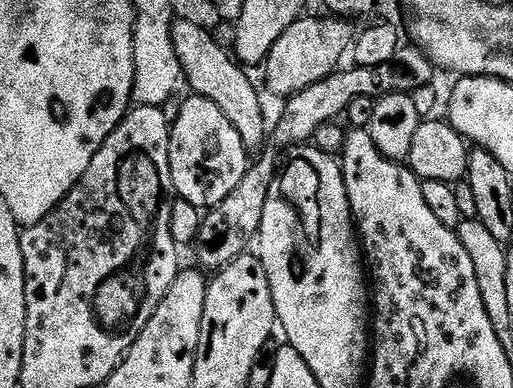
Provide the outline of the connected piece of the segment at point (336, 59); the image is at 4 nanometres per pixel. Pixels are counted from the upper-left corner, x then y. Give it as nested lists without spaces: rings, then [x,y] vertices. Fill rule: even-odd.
[[[301,17],[281,37],[277,37],[277,45],[267,55],[267,87],[275,95],[292,97],[299,91],[308,89],[315,82],[329,77],[340,70],[339,62],[348,54],[357,35],[356,24],[338,17],[327,19],[307,19]]]

